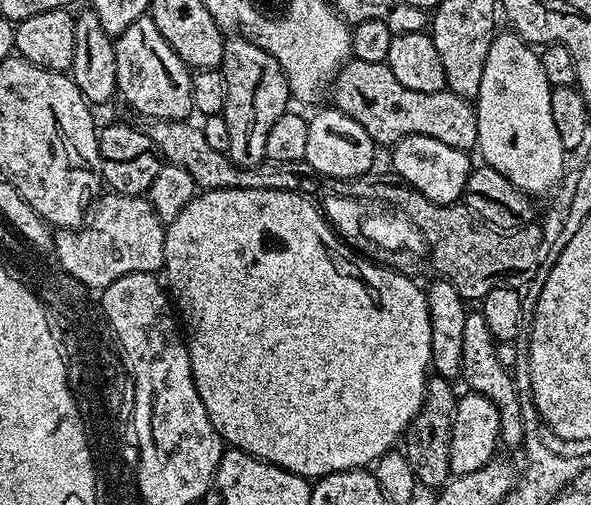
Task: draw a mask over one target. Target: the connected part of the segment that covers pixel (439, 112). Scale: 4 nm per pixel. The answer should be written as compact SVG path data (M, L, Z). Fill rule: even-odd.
M352 57L348 62L336 72L330 84L331 106L337 107L342 113L354 117L366 133L376 144L395 145L411 135L421 135L422 137L434 137L434 141L443 141L454 149L462 149L471 152L476 147L478 137L478 117L475 106L469 100L458 97L453 91L447 89L435 91L434 93L418 93L418 89L406 89L406 85L398 82L398 77L390 73L387 62L375 63L374 61L362 61Z

